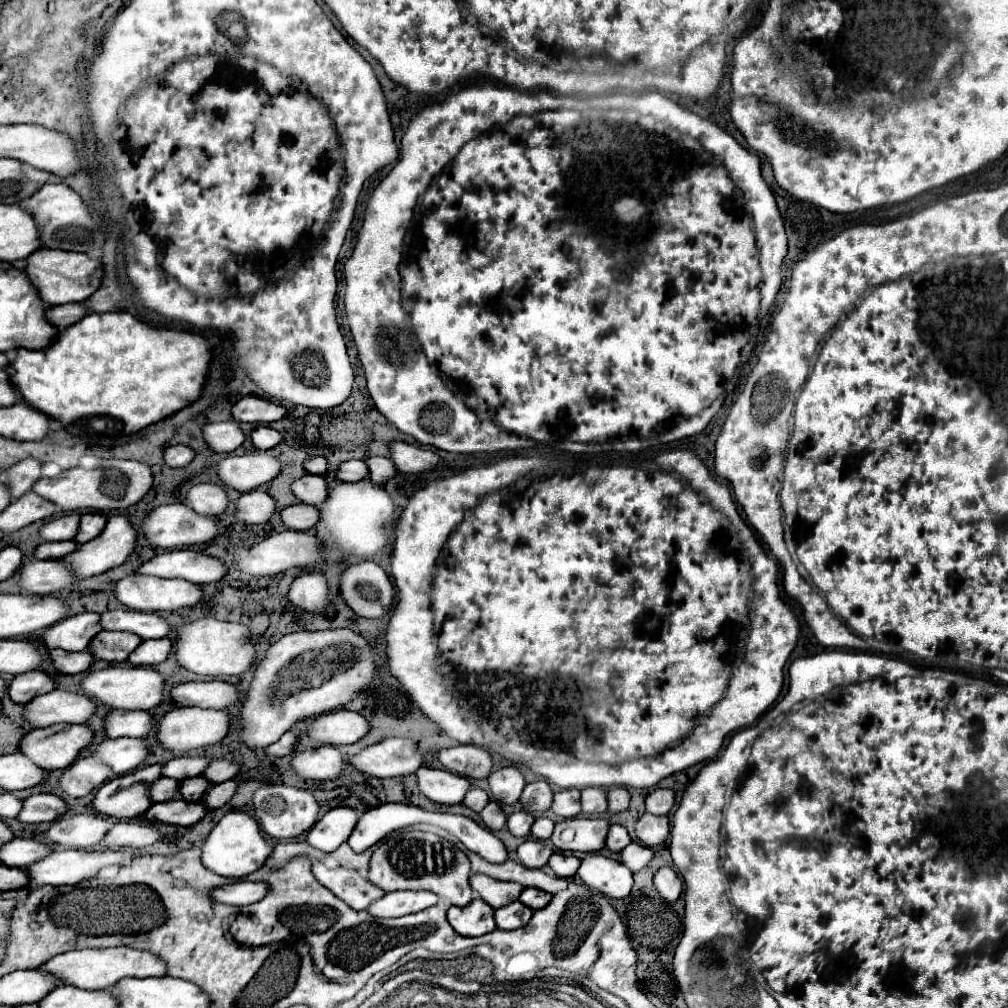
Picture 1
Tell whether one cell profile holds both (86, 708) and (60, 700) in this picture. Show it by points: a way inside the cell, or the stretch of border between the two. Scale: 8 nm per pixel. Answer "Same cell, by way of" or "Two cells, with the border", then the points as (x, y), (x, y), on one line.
Same cell, by way of (72, 708)

